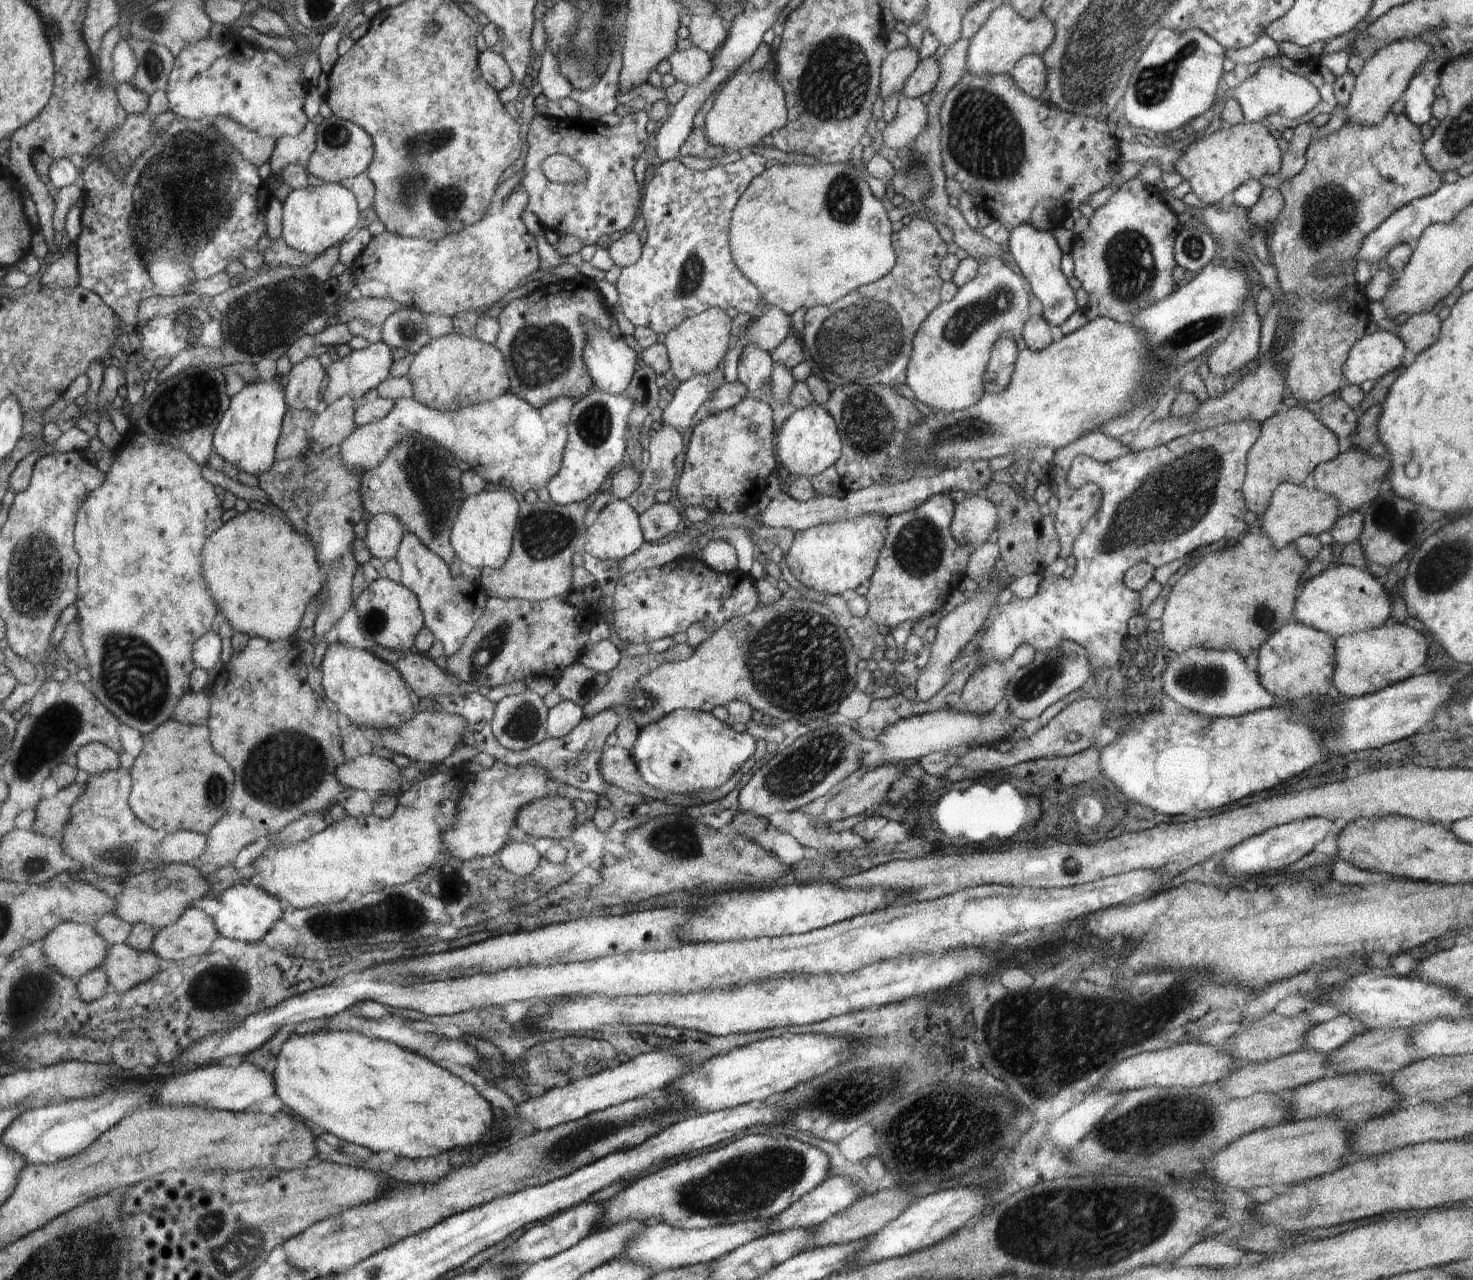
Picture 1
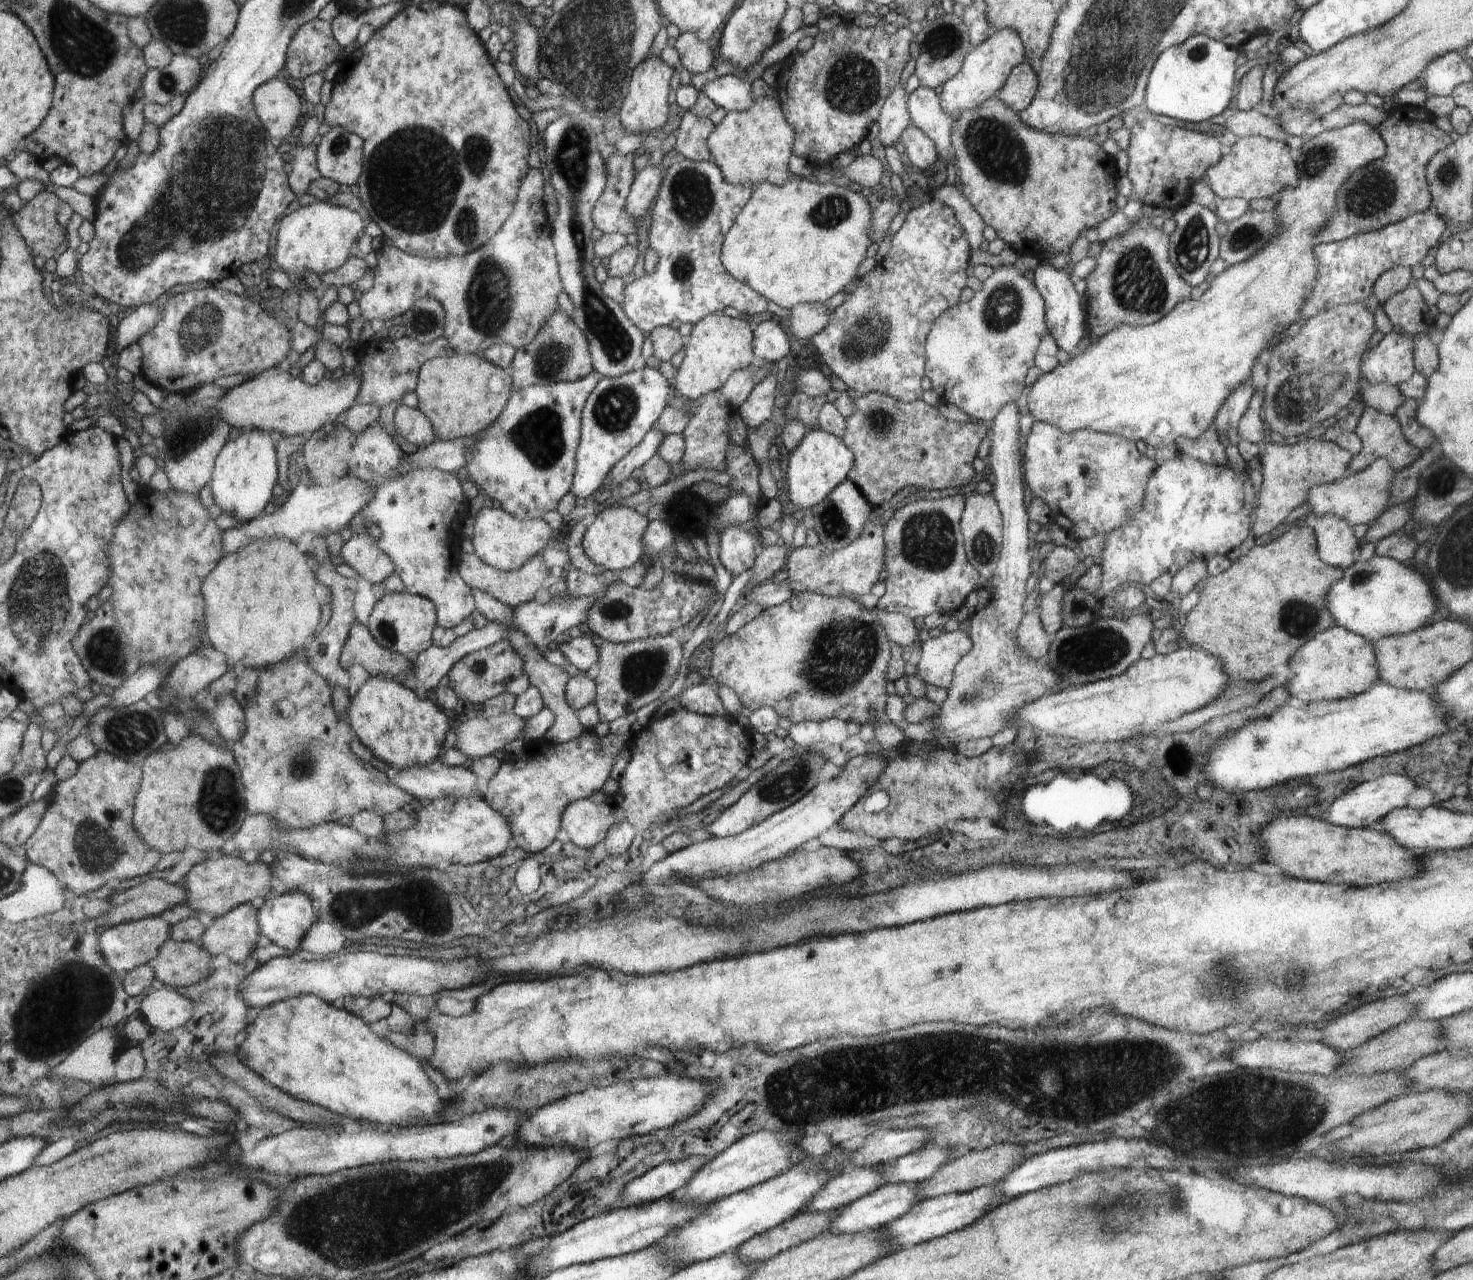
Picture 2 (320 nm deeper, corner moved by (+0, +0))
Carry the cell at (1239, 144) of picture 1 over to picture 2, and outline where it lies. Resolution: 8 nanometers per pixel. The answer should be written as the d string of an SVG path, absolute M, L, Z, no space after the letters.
M1255 135L1238 139L1229 154L1222 156L1216 166L1206 170L1204 181L1218 200L1241 197L1250 202L1253 199L1278 197L1283 189L1296 186L1298 172L1291 150L1283 139Z

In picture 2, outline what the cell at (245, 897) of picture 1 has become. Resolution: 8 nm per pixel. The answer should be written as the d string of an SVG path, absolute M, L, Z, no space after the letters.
M297 891L274 894L258 910L260 935L290 951L301 950L307 930L319 920L319 910L306 893Z

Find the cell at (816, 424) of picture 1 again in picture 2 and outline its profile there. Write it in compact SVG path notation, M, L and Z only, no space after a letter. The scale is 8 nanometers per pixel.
M814 428L806 432L799 446L789 453L788 494L798 509L814 508L824 502L840 484L847 480L848 472L854 467L854 456L844 442L823 429Z

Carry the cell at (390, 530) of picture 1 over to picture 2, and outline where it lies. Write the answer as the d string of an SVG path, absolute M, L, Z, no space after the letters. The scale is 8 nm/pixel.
M364 533L353 534L341 548L343 562L371 585L384 582L395 572L393 560L373 542L372 537Z

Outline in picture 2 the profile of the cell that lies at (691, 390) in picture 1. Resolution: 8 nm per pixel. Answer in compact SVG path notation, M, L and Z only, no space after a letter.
M654 427L644 436L644 439L640 444L636 444L635 448L632 448L631 452L628 452L627 456L624 456L620 463L617 463L612 471L612 474L608 476L612 480L615 489L617 490L619 485L629 478L636 470L646 464L646 462L652 457L657 455L657 450L660 444L664 440L666 434L660 434L658 430L654 430Z

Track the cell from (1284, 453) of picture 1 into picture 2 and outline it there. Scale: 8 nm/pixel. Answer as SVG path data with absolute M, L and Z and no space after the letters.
M1307 438L1294 445L1263 443L1261 454L1262 475L1264 480L1259 490L1256 508L1252 512L1251 534L1256 540L1268 537L1270 532L1304 502L1312 486L1333 482L1347 475L1351 453L1340 448L1334 441L1323 438Z

